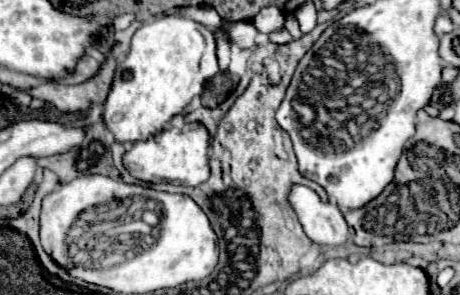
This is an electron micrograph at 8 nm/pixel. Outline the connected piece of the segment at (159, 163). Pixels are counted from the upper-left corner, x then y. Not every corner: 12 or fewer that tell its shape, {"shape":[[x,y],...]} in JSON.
{"shape":[[177,123],[123,155],[145,183],[209,179],[209,133]]}

